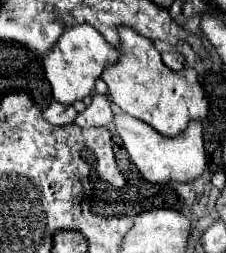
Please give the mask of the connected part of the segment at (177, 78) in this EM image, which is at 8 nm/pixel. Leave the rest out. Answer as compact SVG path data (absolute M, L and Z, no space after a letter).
M120 28L120 60L116 66L108 66L102 80L108 84L108 94L126 114L150 124L164 136L178 136L188 128L190 120L204 120L208 116L208 100L198 82L194 68L174 72L164 66L160 52L154 44L134 32L132 28Z

